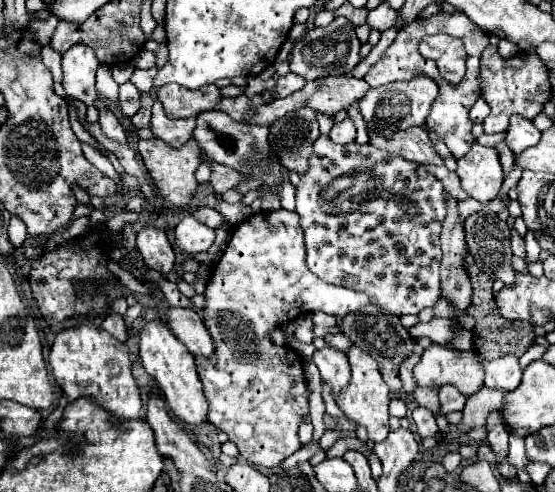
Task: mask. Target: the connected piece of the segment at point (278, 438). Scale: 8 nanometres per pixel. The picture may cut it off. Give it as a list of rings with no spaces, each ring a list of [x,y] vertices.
[[[283,208],[256,213],[232,230],[228,248],[216,264],[204,296],[208,302],[204,308],[204,324],[216,342],[216,352],[210,358],[196,358],[198,376],[204,384],[204,394],[210,406],[208,422],[226,432],[228,438],[238,446],[240,456],[250,464],[268,468],[278,466],[284,458],[292,456],[300,448],[298,426],[302,422],[302,414],[308,414],[308,386],[304,382],[300,356],[288,346],[274,346],[268,338],[268,332],[314,310],[344,318],[362,310],[364,306],[370,306],[370,296],[328,284],[308,270],[300,218],[295,211]]]

